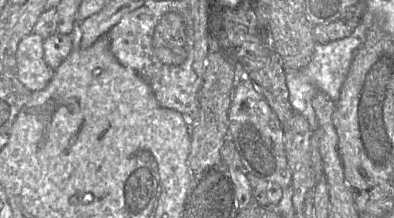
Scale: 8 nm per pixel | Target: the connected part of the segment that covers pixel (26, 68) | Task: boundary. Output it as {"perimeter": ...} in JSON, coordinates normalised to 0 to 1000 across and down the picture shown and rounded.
{"perimeter":[[[81,147],[48,193],[41,239],[46,358],[79,422],[109,413],[140,326],[114,289],[109,197],[112,179]]]}

